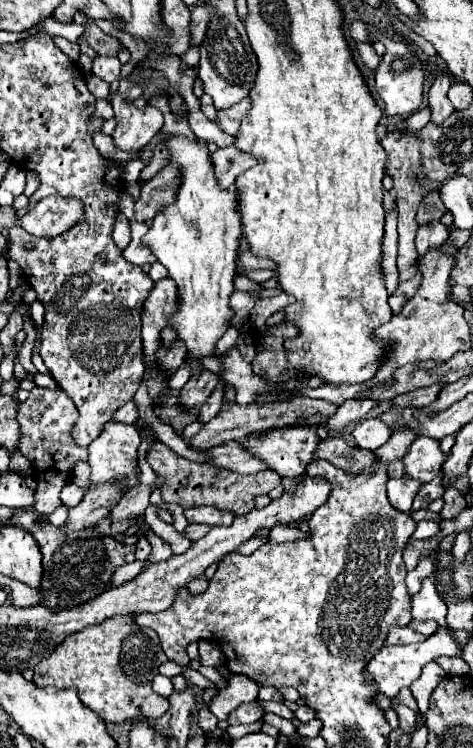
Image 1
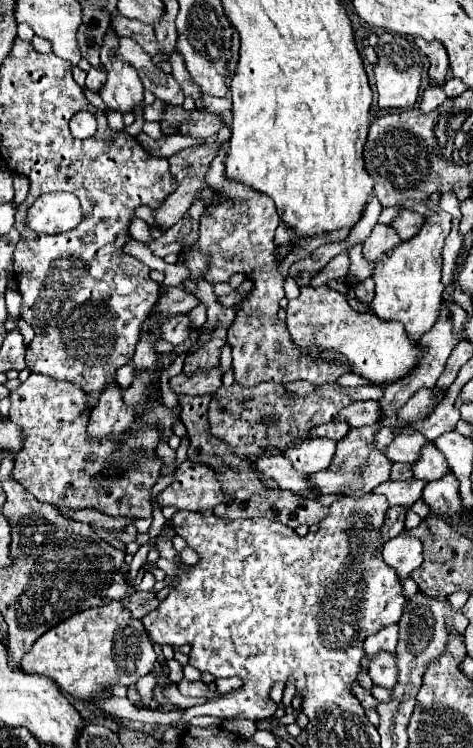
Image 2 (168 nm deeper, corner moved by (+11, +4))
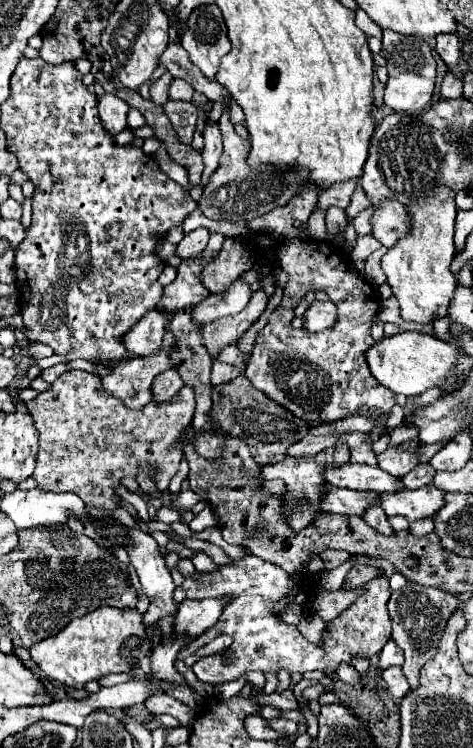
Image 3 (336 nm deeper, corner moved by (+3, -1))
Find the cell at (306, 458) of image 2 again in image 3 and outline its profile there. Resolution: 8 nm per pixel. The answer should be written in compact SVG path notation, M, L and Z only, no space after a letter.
M343 463L339 467L325 465L323 473L325 473L327 483L335 487L345 487L345 489L355 489L355 491L377 491L377 493L389 493L389 491L401 489L401 483L379 467Z

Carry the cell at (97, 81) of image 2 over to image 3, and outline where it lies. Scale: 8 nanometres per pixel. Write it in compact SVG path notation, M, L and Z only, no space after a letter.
M105 93L103 97L99 97L97 107L99 107L99 115L101 115L101 121L105 123L107 131L117 135L123 127L127 127L129 105L123 99L119 99L113 93Z

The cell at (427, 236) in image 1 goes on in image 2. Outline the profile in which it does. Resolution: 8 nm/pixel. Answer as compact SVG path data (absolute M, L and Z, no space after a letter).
M401 210L397 214L397 218L389 226L399 234L401 240L409 240L409 238L413 238L421 230L423 222L425 222L425 218L421 214L411 212L411 210Z

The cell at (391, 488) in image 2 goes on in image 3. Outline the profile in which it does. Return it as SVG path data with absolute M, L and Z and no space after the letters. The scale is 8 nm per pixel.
M425 485L421 489L401 489L395 493L381 493L381 509L391 515L403 515L409 521L431 517L443 505L443 491L435 485Z

